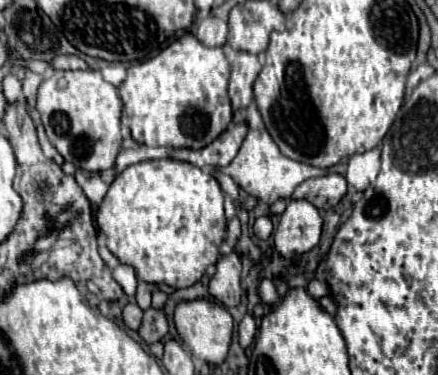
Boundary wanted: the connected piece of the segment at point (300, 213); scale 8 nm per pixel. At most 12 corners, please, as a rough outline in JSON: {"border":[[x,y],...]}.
{"border":[[288,200],[274,232],[284,258],[318,246],[324,220],[308,200]]}

